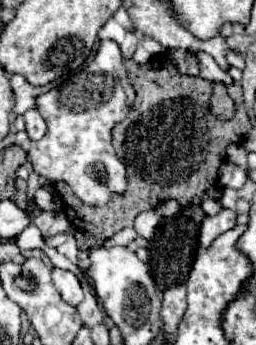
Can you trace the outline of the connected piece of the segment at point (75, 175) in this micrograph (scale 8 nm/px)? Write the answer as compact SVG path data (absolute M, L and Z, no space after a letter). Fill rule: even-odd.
M102 40L96 58L82 74L36 100L38 110L48 124L48 134L28 148L28 160L32 162L34 172L48 182L64 180L72 192L90 206L104 206L112 194L122 194L126 190L126 168L116 158L110 144L112 128L130 112L128 96L118 72L126 72L120 48L112 40ZM96 166L102 166L104 178L94 176Z

